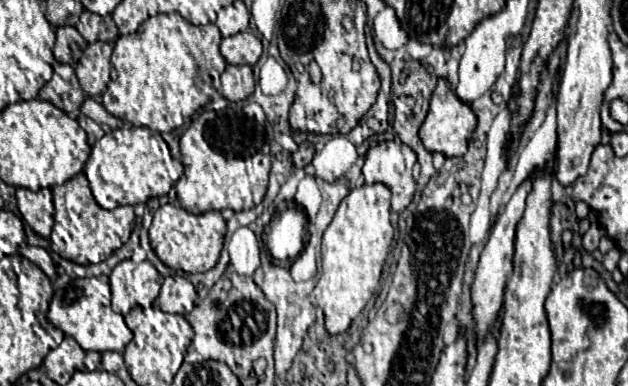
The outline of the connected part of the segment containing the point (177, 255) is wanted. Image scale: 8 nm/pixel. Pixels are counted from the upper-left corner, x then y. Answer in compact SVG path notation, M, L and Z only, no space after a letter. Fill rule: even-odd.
M164 204L154 212L154 220L150 226L150 244L156 256L174 270L184 270L184 273L204 273L216 266L220 260L220 250L224 244L226 220L220 212L204 212L190 214L180 206Z

